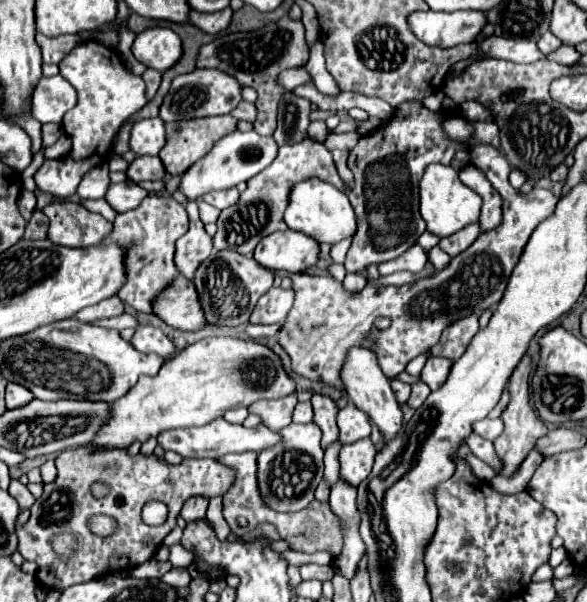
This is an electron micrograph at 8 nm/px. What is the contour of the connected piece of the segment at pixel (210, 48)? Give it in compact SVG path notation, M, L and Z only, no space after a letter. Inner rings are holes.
M282 16L278 22L270 22L270 24L266 24L260 30L254 30L254 32L234 32L234 34L218 36L216 40L204 44L200 48L200 52L198 52L196 68L220 68L228 76L234 76L240 86L254 88L258 92L258 100L254 102L256 110L258 110L258 116L254 120L254 130L260 136L272 136L274 130L276 130L278 102L280 102L280 96L284 94L284 88L280 88L276 84L276 76L282 70L286 70L286 68L298 68L298 66L304 66L306 62L308 62L308 48L306 48L306 40L304 40L304 26L302 26L302 22L300 20L292 20L290 16Z

